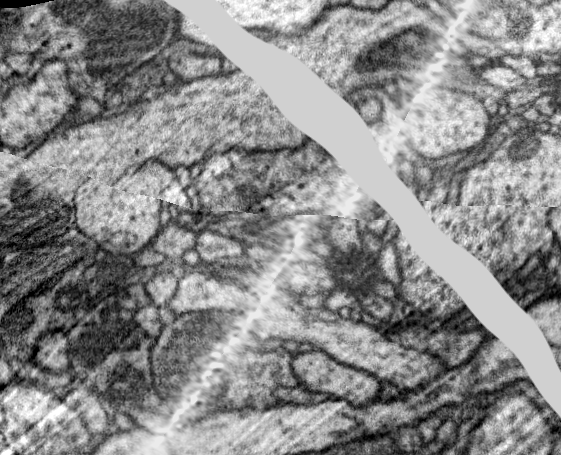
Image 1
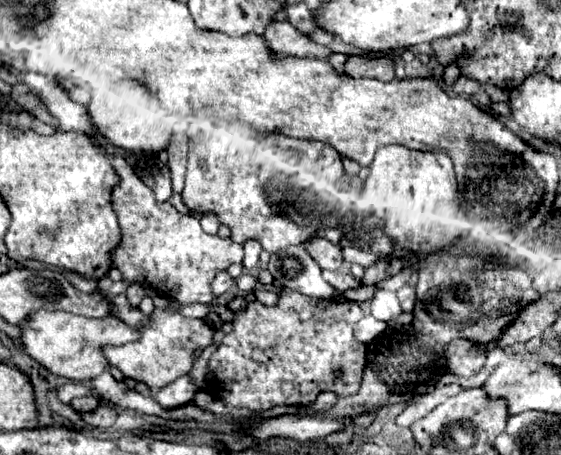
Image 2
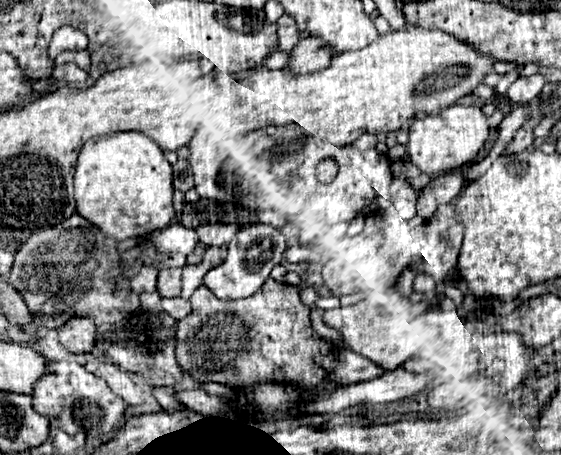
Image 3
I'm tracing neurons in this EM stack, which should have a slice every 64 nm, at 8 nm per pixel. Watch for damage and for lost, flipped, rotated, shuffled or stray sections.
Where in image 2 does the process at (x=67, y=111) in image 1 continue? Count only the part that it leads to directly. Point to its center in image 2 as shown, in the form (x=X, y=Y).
(x=546, y=107)

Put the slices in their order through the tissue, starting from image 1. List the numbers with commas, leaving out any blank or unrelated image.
1, 3, 2

